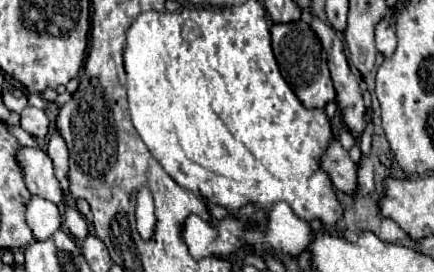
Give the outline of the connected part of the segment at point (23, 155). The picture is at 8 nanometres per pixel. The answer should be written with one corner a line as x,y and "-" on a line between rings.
19,145
17,163
23,171
23,181
33,195
45,197
55,205
63,203
63,191
53,173
53,163
43,149

